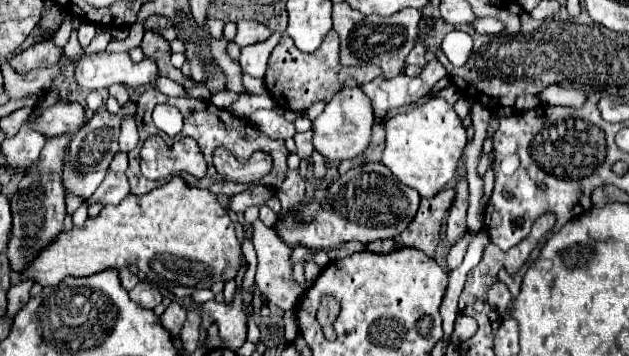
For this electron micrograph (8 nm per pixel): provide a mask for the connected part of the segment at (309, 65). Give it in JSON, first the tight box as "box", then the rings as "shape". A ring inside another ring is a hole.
{"box":[265,32,381,112],"shape":[[[329,32],[321,44],[321,48],[315,54],[303,54],[295,48],[293,40],[283,34],[279,44],[273,48],[267,72],[265,72],[265,88],[273,96],[275,104],[281,108],[289,108],[295,112],[305,112],[311,104],[315,102],[329,102],[333,94],[339,90],[339,86],[347,78],[355,78],[357,84],[365,84],[375,80],[381,74],[379,66],[355,66],[355,68],[345,68],[339,62],[339,36],[337,32]]]}

